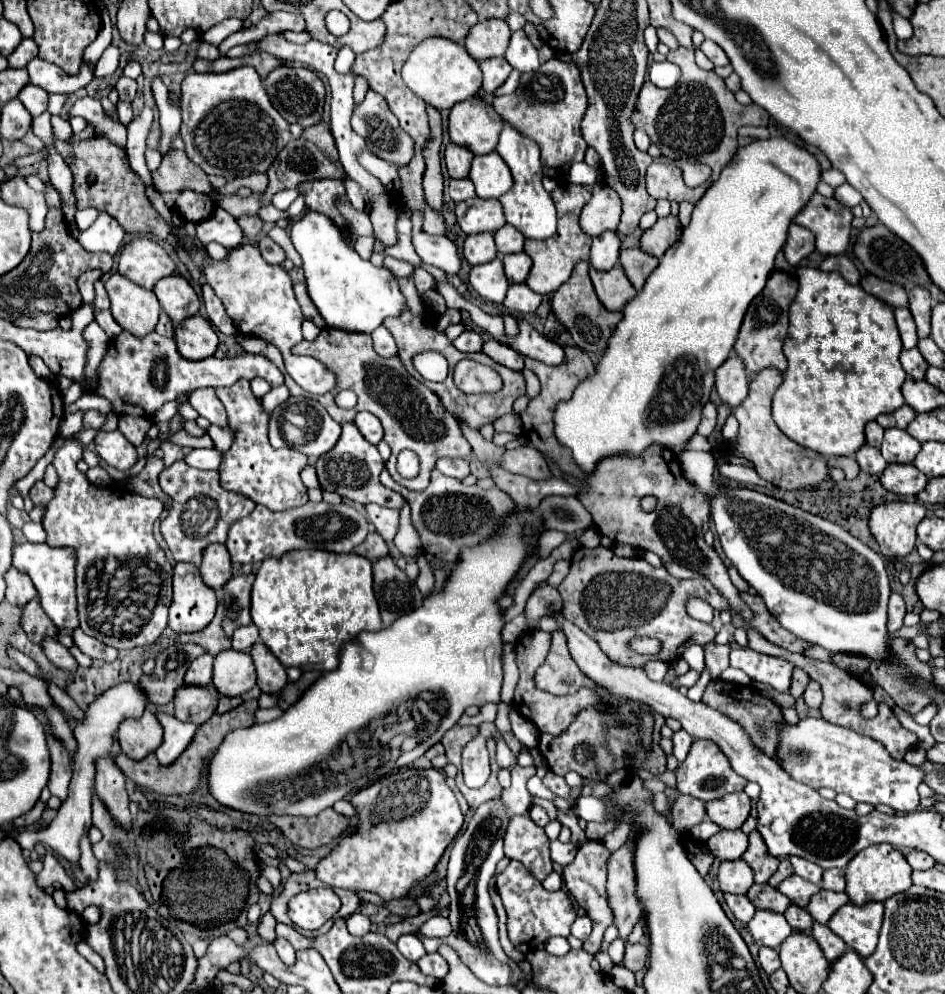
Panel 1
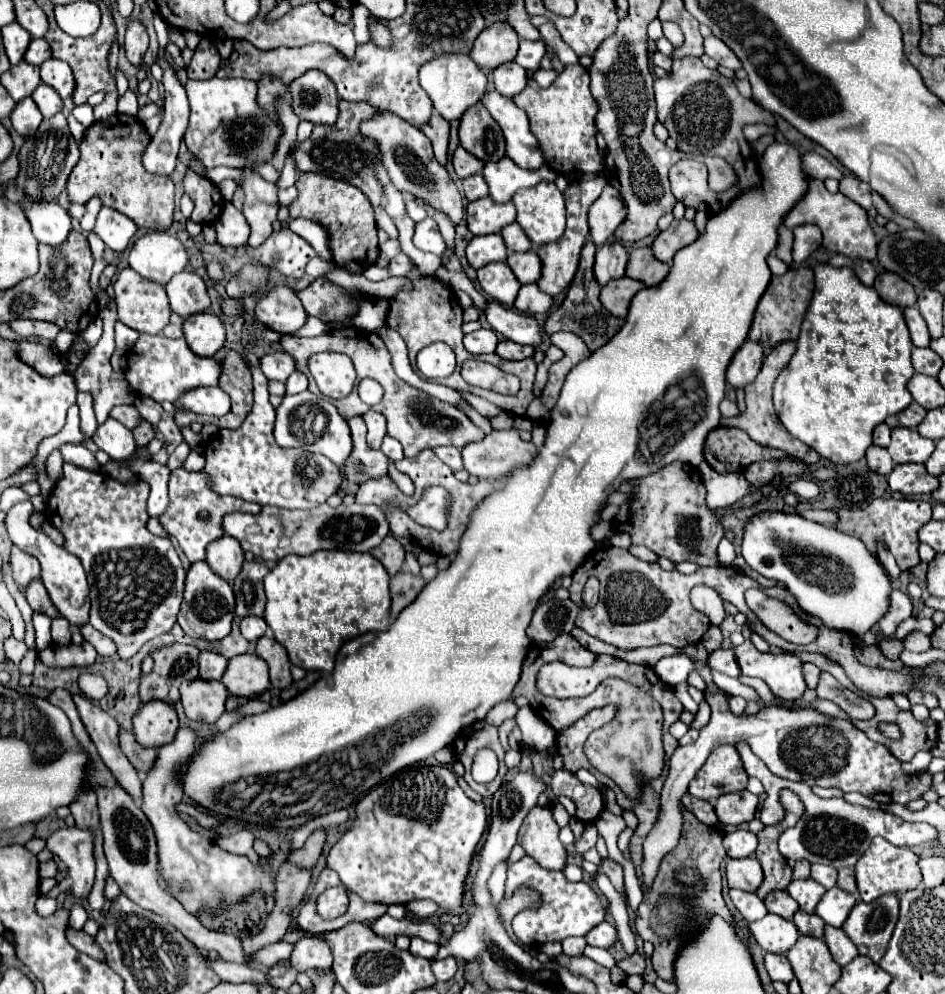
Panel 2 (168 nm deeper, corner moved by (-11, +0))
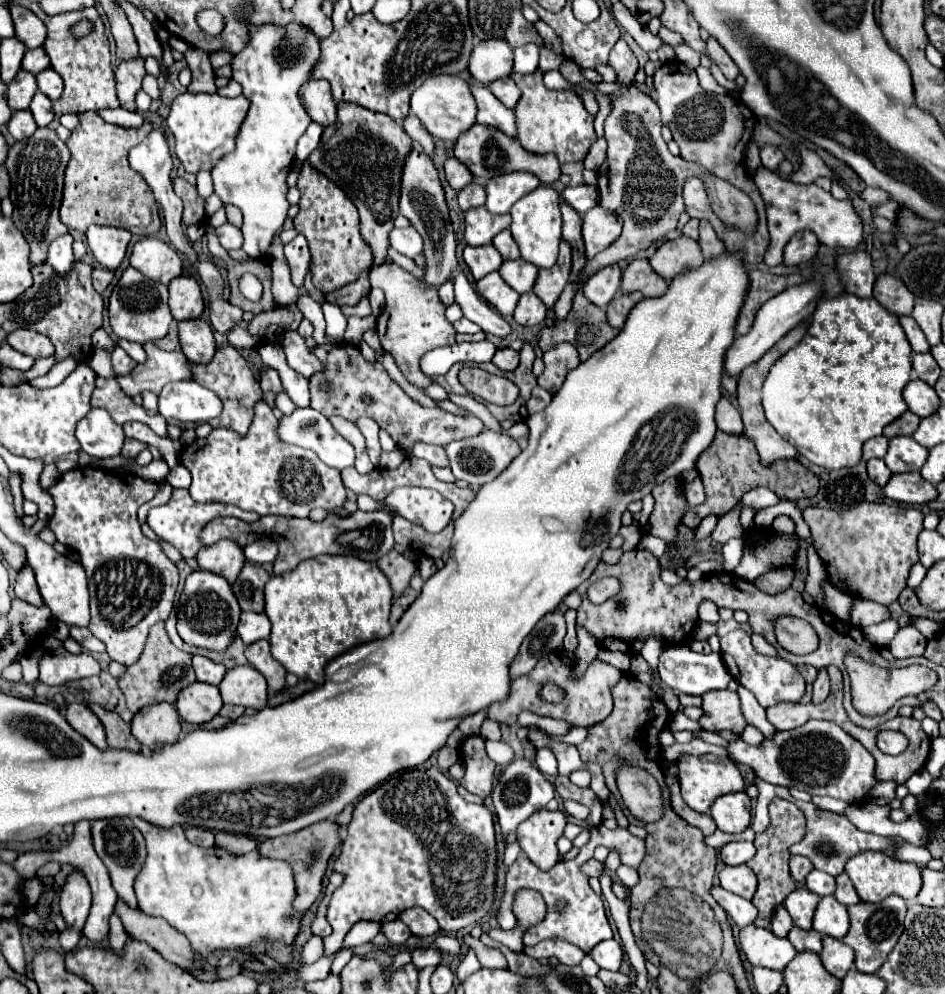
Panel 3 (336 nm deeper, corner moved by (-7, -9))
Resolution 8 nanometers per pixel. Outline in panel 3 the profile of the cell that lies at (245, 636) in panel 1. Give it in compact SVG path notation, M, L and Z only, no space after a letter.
M242 613L238 623L238 635L244 645L250 645L258 639L268 639L270 635L270 621L264 613Z

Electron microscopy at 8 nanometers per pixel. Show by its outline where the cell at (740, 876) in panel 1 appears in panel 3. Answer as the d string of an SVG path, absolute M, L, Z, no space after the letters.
M736 865L736 867L724 867L718 875L720 885L730 891L736 893L744 899L752 899L756 893L756 875L750 871L750 867L746 865Z

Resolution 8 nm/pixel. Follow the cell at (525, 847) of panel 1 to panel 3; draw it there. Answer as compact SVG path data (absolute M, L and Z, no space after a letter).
M540 809L536 811L536 815L520 823L518 843L522 845L526 857L542 871L552 869L560 861L556 841L564 833L566 823L568 819L564 811L548 809Z

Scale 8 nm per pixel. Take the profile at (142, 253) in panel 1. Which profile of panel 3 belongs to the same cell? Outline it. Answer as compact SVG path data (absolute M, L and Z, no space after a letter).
M144 237L132 247L130 265L158 283L170 283L182 275L182 259L164 241L156 237Z

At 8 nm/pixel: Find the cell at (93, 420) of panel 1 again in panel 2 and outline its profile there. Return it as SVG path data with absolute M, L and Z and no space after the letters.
M116 406L116 410L112 410L110 418L116 418L120 424L124 424L126 428L134 428L140 420L140 414L134 406Z

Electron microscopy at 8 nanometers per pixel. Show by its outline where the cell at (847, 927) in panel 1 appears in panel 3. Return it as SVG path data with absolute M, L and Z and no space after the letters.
M890 895L878 903L856 903L848 907L850 911L850 931L842 939L846 945L850 945L856 953L854 965L862 973L876 973L880 965L886 961L888 953L898 943L898 937L904 931L904 917L906 917L906 901L898 895Z

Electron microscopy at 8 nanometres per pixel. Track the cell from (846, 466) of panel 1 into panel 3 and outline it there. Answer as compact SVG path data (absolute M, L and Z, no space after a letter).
M738 507L732 509L732 511L728 511L726 515L722 515L722 517L718 519L714 531L710 533L712 541L716 541L716 543L726 543L726 541L732 539L732 537L742 537L742 535L744 535L744 529L742 529L742 525L740 525L740 521L738 521L738 515L740 515L740 509L738 509Z

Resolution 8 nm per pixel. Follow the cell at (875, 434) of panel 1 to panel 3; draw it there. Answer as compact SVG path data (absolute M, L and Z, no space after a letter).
M884 435L872 437L870 441L864 443L862 459L864 459L864 461L868 461L868 459L872 459L872 457L880 457L880 459L882 459L882 457L886 455L886 451L888 451L888 439L886 439Z

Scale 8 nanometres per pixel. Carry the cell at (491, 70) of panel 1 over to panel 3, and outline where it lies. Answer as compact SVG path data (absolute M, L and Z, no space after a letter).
M512 77L498 79L498 81L490 83L490 91L492 91L508 109L514 109L514 105L516 105L518 99L520 99L520 89L518 89L518 85L512 81Z

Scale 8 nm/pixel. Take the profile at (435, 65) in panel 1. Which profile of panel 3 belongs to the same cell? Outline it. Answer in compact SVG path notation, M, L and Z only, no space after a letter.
M434 75L412 93L412 113L420 119L428 133L440 141L456 141L460 133L468 131L476 121L476 101L470 93L468 81L458 75Z

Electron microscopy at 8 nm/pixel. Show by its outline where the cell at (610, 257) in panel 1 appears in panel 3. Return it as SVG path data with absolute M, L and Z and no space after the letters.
M612 265L612 267L604 267L596 275L592 275L586 281L586 287L582 291L590 303L606 309L606 305L612 301L612 297L618 295L618 289L620 289L620 267Z

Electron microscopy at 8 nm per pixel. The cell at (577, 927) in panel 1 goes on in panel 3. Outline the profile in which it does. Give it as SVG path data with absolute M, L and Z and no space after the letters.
M608 939L604 943L598 943L588 955L602 969L608 969L608 971L620 971L620 965L622 965L622 959L624 959L624 951L622 951L620 943L614 941L614 939Z

